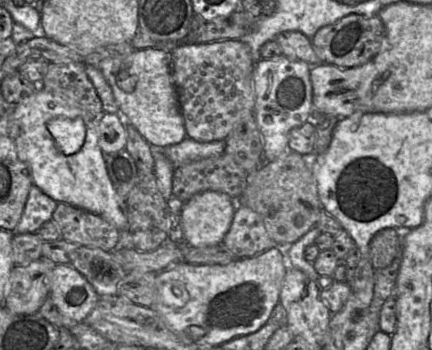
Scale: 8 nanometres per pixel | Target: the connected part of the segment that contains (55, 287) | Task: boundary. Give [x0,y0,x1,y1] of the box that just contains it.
[49,264,100,329]

